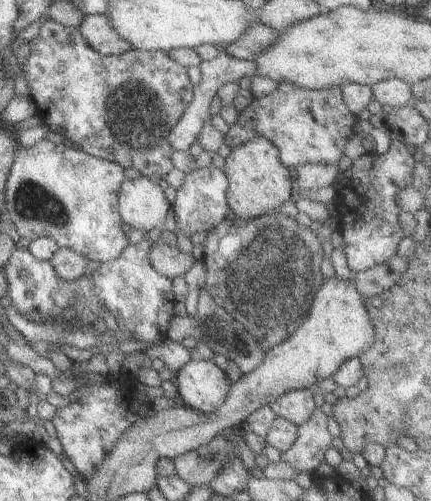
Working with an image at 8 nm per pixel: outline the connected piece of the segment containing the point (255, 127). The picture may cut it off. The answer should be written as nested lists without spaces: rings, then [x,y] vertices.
[[[279,82],[270,94],[253,98],[238,113],[236,121],[223,135],[223,143],[232,149],[260,135],[278,149],[282,166],[337,164],[345,142],[353,134],[352,125],[356,120],[342,100],[340,87],[310,90],[292,86],[290,82]]]

